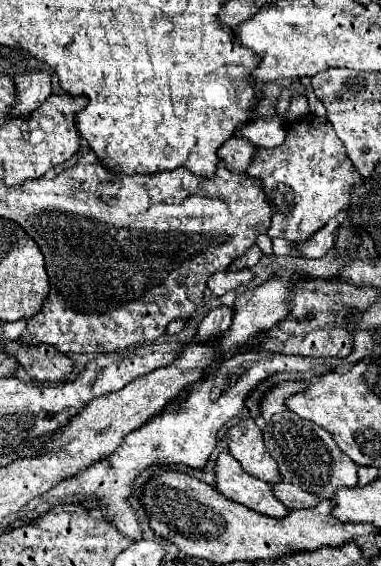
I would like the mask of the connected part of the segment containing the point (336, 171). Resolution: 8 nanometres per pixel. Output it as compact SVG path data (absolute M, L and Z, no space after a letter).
M307 116L303 122L293 124L287 130L287 138L277 148L257 148L257 154L253 154L253 162L249 164L247 174L251 178L259 178L263 182L269 206L271 206L271 226L267 230L269 238L285 238L289 242L303 242L309 236L313 236L321 226L327 224L329 218L337 216L341 210L349 208L353 190L361 186L363 178L357 174L353 162L349 162L349 156L345 152L343 142L337 138L333 126L319 116Z

